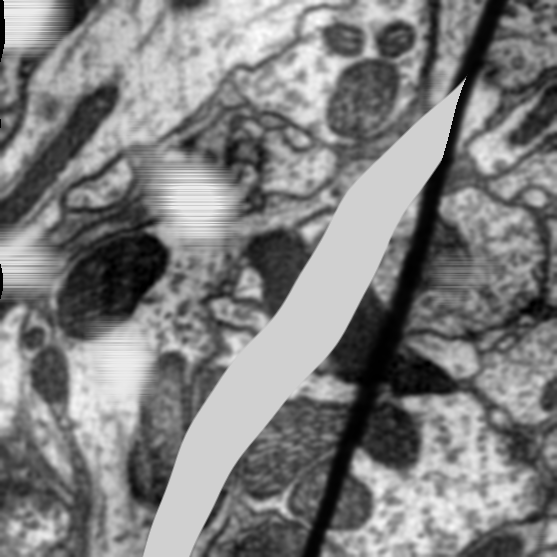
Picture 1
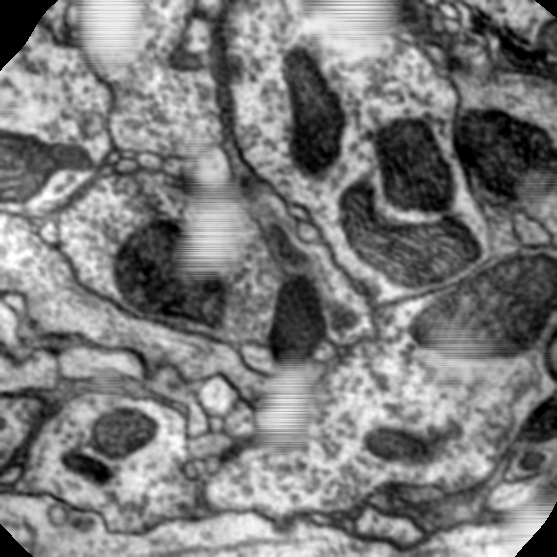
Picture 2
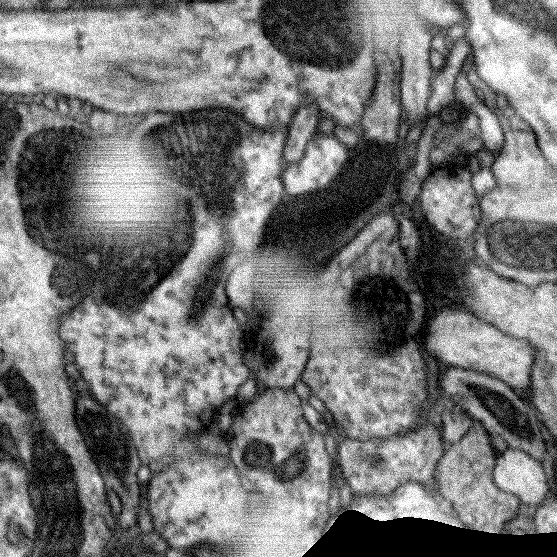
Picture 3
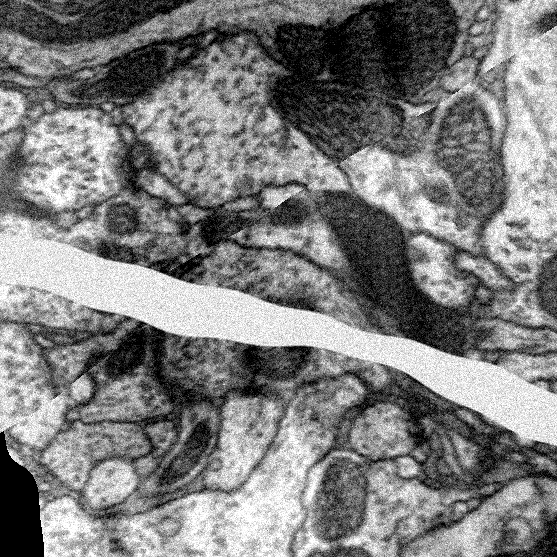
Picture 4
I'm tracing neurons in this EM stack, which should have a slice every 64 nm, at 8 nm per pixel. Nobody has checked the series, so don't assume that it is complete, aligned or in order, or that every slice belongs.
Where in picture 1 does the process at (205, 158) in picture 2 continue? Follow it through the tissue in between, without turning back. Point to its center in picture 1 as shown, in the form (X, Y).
(456, 358)

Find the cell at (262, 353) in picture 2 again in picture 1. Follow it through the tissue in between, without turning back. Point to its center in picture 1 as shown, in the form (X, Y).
(310, 231)

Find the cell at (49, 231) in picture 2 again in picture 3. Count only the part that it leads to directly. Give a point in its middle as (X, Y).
(455, 424)

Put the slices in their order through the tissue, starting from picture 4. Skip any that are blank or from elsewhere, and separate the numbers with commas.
4, 3, 1, 2

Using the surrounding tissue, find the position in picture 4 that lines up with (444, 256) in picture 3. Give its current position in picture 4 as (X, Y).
(333, 417)

